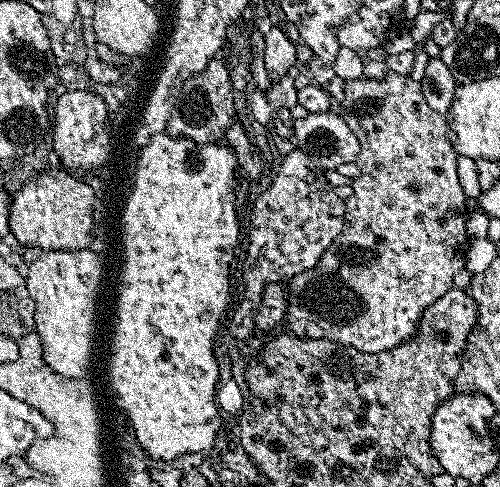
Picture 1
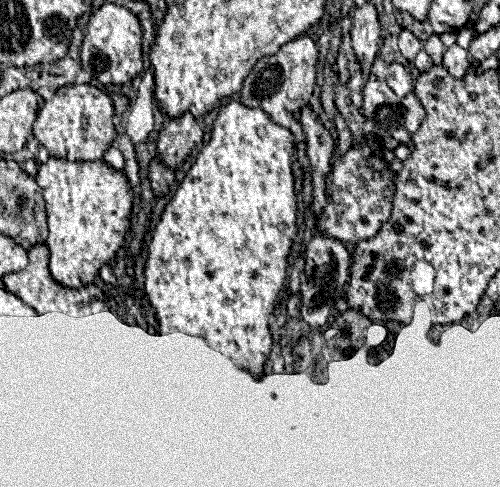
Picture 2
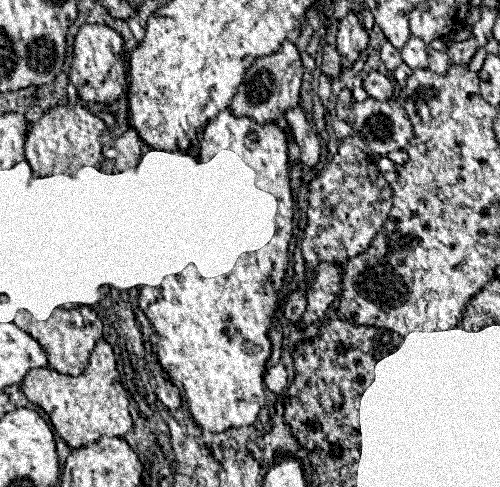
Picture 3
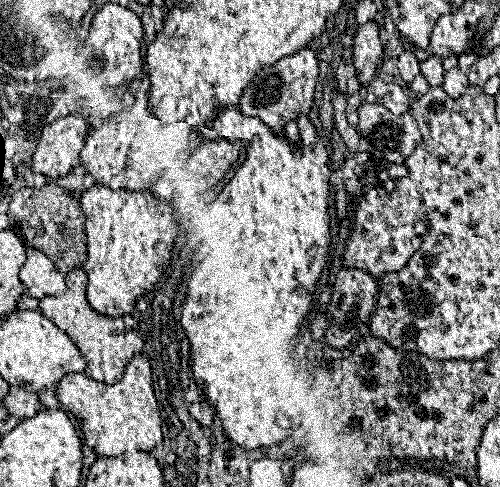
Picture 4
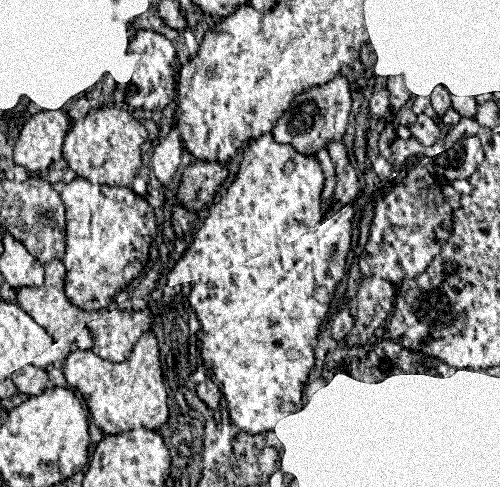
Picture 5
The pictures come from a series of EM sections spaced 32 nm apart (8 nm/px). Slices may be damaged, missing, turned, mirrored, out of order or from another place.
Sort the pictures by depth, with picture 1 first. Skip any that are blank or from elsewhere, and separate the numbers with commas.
1, 3, 5, 4, 2

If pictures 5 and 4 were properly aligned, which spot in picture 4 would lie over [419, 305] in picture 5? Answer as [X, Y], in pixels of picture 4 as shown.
[402, 300]

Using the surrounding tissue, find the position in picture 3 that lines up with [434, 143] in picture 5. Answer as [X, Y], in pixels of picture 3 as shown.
[390, 100]

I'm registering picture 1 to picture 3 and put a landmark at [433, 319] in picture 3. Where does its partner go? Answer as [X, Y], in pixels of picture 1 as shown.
[391, 330]

